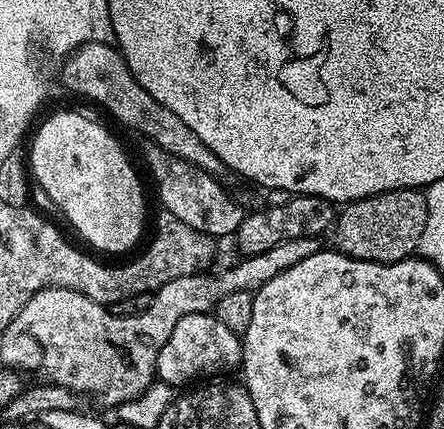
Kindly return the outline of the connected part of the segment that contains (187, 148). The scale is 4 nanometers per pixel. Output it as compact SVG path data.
M87 43L63 60L64 68L60 75L64 83L72 91L93 99L100 107L105 107L118 122L140 135L145 135L148 143L166 149L174 157L202 169L208 175L224 177L229 174L227 165L198 138L198 133L174 113L174 109L166 109L132 76L132 71L126 65L124 56L112 43Z

